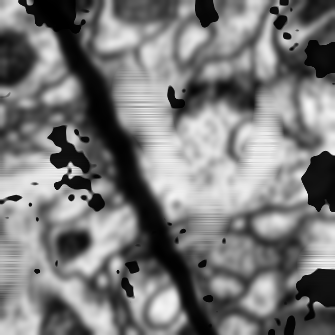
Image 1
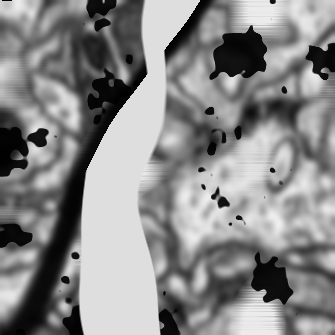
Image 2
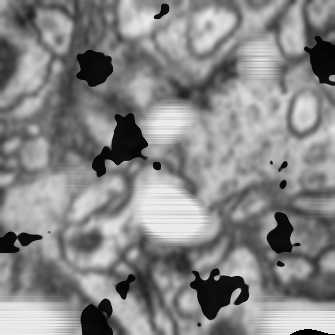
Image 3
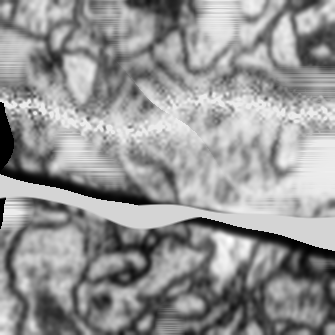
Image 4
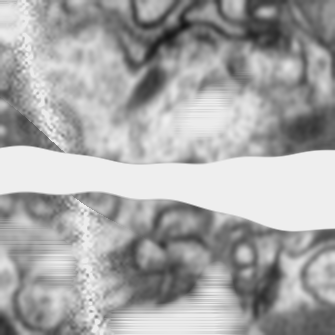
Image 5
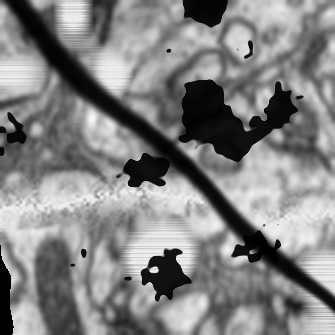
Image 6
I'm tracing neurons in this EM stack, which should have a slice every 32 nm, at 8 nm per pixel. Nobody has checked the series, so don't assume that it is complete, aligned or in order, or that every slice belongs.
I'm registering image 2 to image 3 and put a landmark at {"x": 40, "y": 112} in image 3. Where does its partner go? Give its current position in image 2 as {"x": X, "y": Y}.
{"x": 55, "y": 187}

